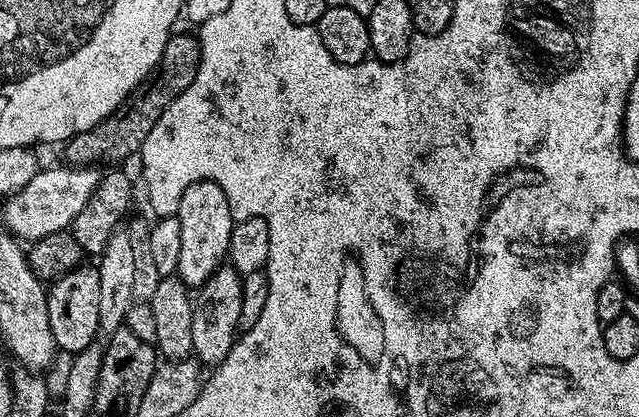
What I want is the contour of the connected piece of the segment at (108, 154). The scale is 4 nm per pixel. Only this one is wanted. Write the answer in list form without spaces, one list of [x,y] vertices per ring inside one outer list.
[[[169,35],[166,50],[162,50],[162,58],[150,70],[150,74],[137,88],[130,93],[124,103],[116,108],[98,126],[86,130],[82,134],[72,136],[63,145],[62,151],[69,165],[72,166],[116,166],[119,160],[128,160],[139,153],[142,142],[146,142],[146,134],[154,130],[154,122],[162,118],[162,110],[194,82],[194,74],[200,65],[200,41],[195,35]]]

